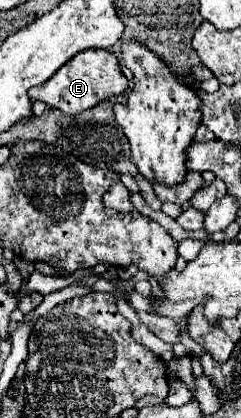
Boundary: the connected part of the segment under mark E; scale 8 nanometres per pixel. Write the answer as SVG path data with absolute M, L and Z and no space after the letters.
M90 49L90 51L80 51L78 55L74 55L74 59L70 59L70 63L66 63L66 67L58 69L44 85L32 87L28 91L28 95L30 95L30 99L44 101L64 113L76 115L76 113L82 113L90 107L98 105L100 101L108 99L110 95L120 95L126 87L128 87L128 79L124 77L116 55L112 55L106 49Z

